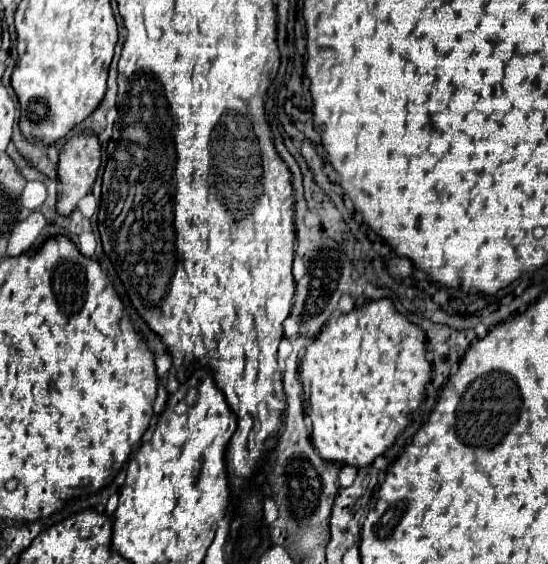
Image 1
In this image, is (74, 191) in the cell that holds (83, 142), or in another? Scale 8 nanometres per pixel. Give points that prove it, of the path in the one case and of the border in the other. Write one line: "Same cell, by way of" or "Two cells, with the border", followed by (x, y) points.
Same cell, by way of (70, 157)

